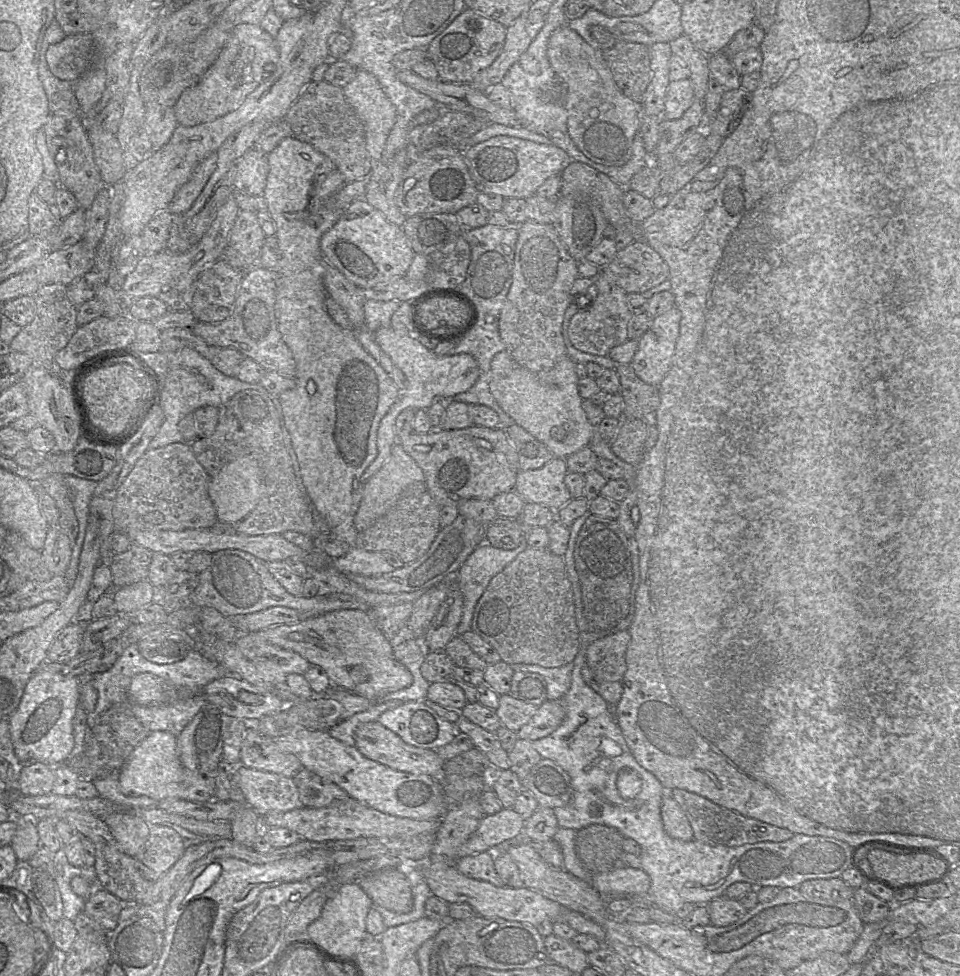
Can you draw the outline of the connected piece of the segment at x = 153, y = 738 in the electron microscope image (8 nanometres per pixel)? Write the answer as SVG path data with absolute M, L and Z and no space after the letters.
M167 731L150 732L132 751L120 769L123 791L132 796L145 795L157 801L175 798L194 802L215 801L217 778L185 768L178 757L177 737Z

